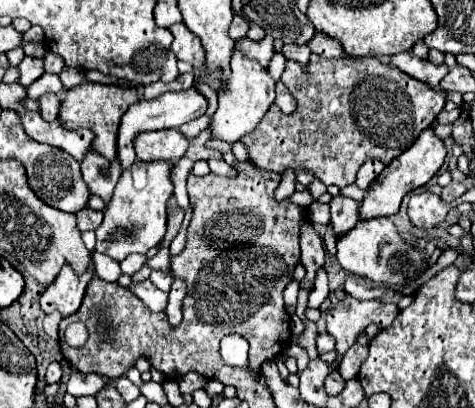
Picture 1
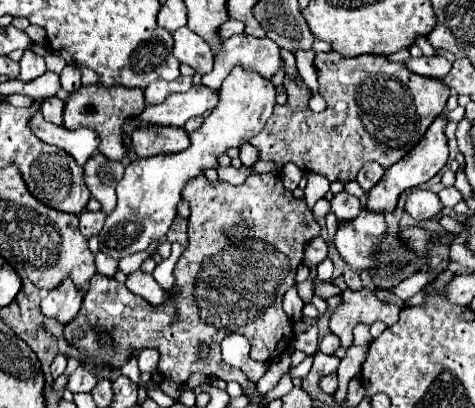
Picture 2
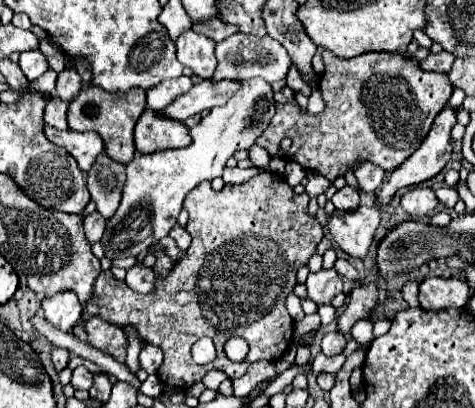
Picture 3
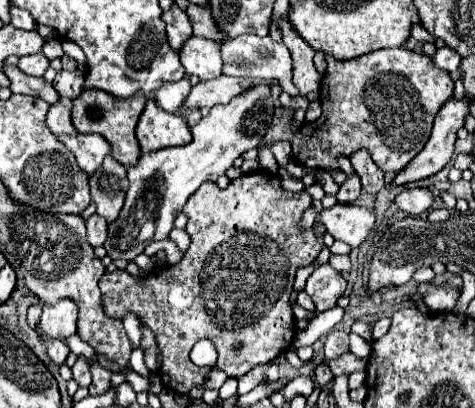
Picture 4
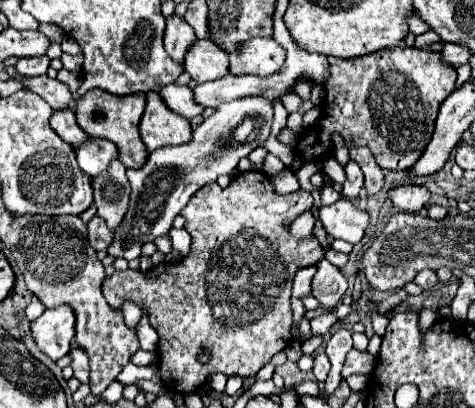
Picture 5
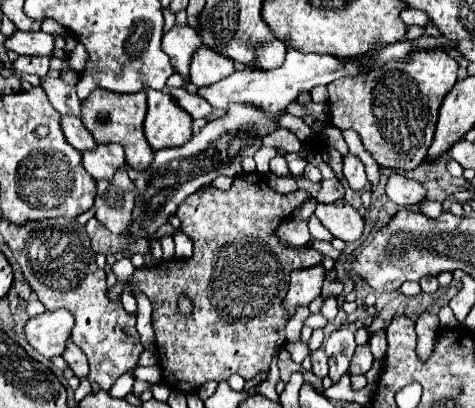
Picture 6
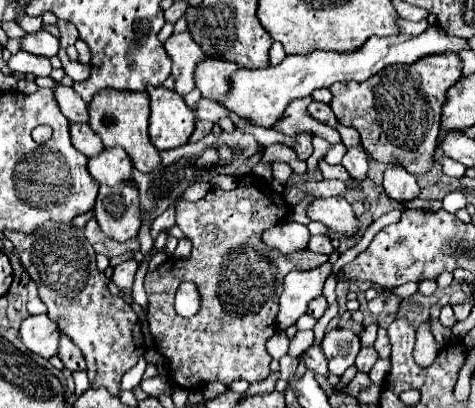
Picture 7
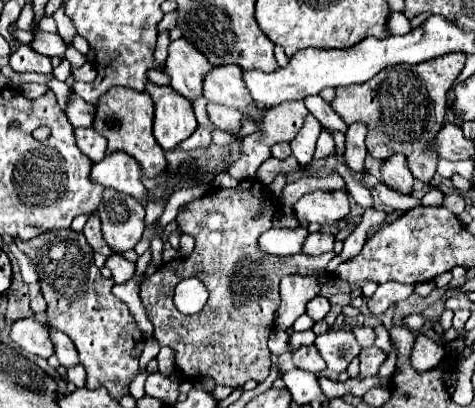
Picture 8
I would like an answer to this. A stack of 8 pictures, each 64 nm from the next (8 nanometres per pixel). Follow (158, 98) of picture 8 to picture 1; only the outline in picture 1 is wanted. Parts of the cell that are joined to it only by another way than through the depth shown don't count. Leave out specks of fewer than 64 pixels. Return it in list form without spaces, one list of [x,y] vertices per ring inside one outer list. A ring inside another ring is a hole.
[[[156,130],[142,132],[134,140],[134,150],[138,160],[168,160],[168,164],[176,164],[188,148],[188,140],[178,130]]]

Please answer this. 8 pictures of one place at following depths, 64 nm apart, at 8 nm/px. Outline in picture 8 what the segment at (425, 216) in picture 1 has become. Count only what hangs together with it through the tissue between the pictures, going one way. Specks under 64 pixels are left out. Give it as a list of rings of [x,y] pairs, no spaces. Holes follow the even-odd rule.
[[[394,154],[392,158],[388,158],[384,162],[382,178],[384,178],[384,184],[390,190],[396,190],[396,192],[402,192],[402,194],[412,194],[414,176],[410,174],[406,158],[402,154]]]

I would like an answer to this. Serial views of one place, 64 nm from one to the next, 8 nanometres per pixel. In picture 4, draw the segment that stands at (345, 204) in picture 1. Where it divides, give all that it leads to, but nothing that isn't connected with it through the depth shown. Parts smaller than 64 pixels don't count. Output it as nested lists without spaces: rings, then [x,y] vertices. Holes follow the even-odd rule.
[[[354,174],[354,176],[348,176],[348,180],[340,186],[336,200],[338,204],[354,204],[358,196],[360,196],[360,178],[358,174]]]

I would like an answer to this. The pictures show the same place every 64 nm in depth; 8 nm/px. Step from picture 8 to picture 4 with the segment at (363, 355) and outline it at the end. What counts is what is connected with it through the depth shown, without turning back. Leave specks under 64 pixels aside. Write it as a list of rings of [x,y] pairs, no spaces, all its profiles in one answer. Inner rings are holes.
[[[346,352],[344,356],[336,358],[336,360],[326,360],[322,358],[322,364],[328,364],[328,368],[332,370],[334,376],[342,374],[342,372],[354,372],[354,370],[366,370],[366,360],[356,358],[354,354]]]

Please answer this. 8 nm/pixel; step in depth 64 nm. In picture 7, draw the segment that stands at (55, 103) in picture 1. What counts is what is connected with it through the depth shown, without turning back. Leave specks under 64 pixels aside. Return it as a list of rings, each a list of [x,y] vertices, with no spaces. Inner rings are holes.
[[[70,122],[68,128],[70,128],[70,136],[72,136],[74,148],[78,148],[82,154],[86,154],[86,156],[98,156],[104,150],[100,138],[92,132],[92,128],[88,124]]]

